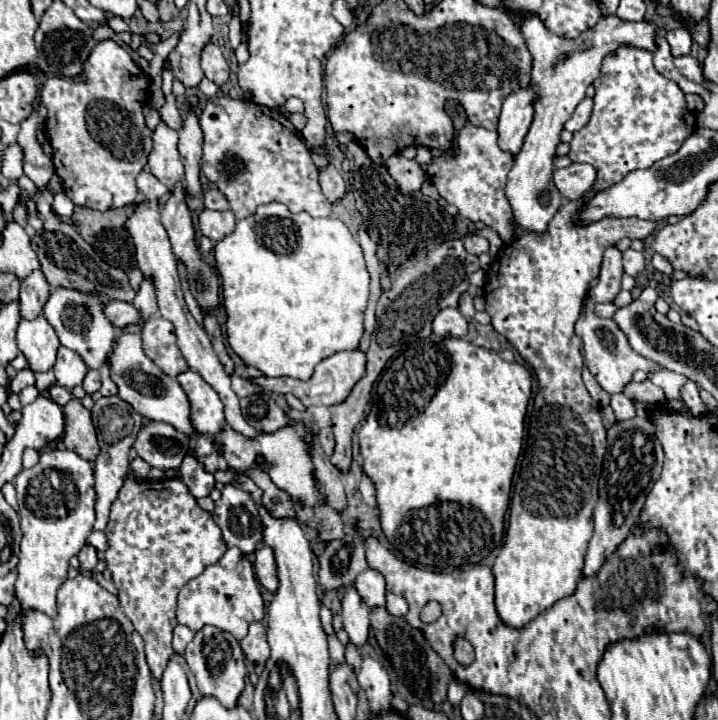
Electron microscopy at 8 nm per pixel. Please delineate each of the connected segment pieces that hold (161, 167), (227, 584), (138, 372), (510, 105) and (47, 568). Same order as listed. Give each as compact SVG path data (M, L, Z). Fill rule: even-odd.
M161 123L153 133L155 147L147 163L151 173L169 189L173 189L183 179L183 165L177 148L178 140L178 132Z
M237 547L227 549L227 553L215 565L205 567L205 571L199 577L191 579L187 585L183 585L177 595L177 621L187 625L191 631L213 625L241 641L247 635L249 623L261 621L263 615L265 603L253 565Z
M123 333L117 337L111 361L111 379L117 383L119 397L127 401L139 415L149 417L151 421L171 423L177 431L193 433L193 425L189 421L189 401L177 379L167 377L145 353L141 347L139 333Z
M529 85L509 95L503 101L503 111L499 115L499 125L497 125L501 149L513 155L521 149L521 143L529 131L529 123L533 121L535 99L537 99L537 93Z
M49 449L39 455L39 463L31 469L23 469L15 479L17 501L19 501L19 517L21 517L21 553L17 565L17 583L15 593L21 601L23 609L37 609L47 613L49 617L55 615L55 593L57 587L67 579L69 559L79 553L79 549L87 543L93 523L95 523L95 475L93 463L81 459L75 451L69 449Z

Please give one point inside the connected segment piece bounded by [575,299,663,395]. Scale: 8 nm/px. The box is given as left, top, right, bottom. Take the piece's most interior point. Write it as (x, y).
(606, 352)

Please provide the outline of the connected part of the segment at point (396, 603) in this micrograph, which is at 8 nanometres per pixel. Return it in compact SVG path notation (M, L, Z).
M389 593L389 601L387 601L387 611L391 613L391 615L397 615L397 617L405 617L407 615L407 611L409 611L409 605L405 603L405 599L403 597L399 597L399 595L393 595L393 593Z

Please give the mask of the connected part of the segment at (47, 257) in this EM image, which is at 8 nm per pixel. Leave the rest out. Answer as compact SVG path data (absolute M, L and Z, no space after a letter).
M51 215L45 217L45 231L41 235L35 235L31 239L33 251L37 251L37 259L41 263L41 271L51 287L73 287L79 291L95 291L99 295L105 295L107 299L121 299L131 303L133 301L133 289L129 287L125 271L107 265L89 243L83 241L79 231L63 223Z

